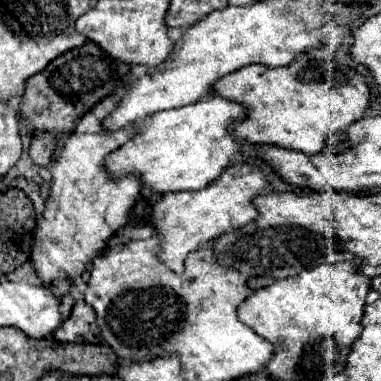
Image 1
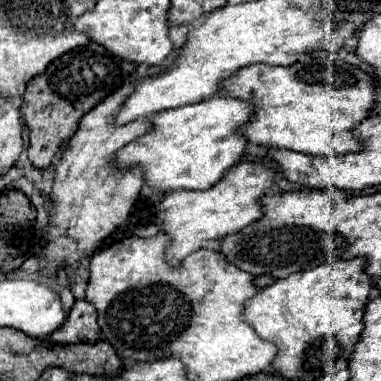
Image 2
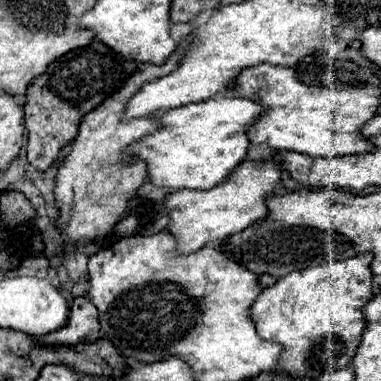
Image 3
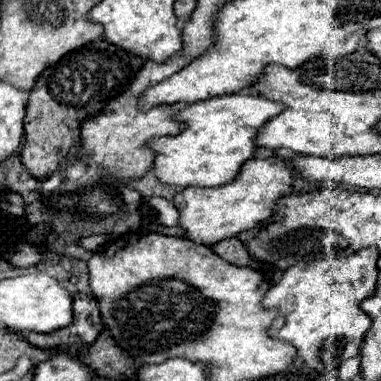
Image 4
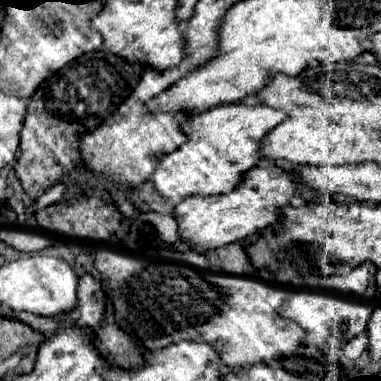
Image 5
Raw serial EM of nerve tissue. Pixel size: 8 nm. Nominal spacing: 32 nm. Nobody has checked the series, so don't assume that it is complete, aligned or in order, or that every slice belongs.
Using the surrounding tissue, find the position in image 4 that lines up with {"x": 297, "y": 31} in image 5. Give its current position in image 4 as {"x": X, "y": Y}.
{"x": 298, "y": 27}

